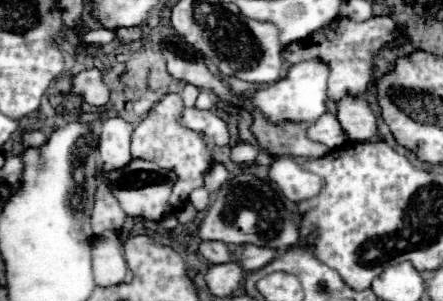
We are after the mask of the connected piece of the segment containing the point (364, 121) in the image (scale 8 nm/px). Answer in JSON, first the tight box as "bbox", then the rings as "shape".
{"bbox":[337,97,377,141],"shape":[[[343,97],[337,101],[337,121],[349,141],[369,141],[377,131],[375,115],[361,97]]]}

